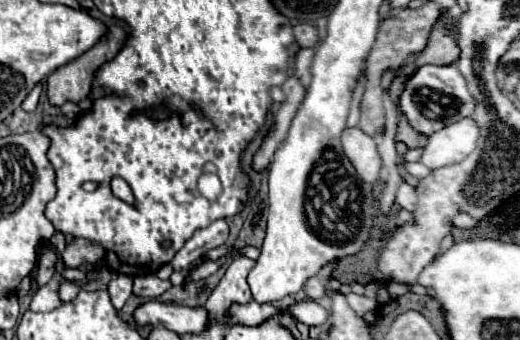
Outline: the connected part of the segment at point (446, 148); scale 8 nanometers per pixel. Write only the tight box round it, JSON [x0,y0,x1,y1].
[420,118,478,168]

